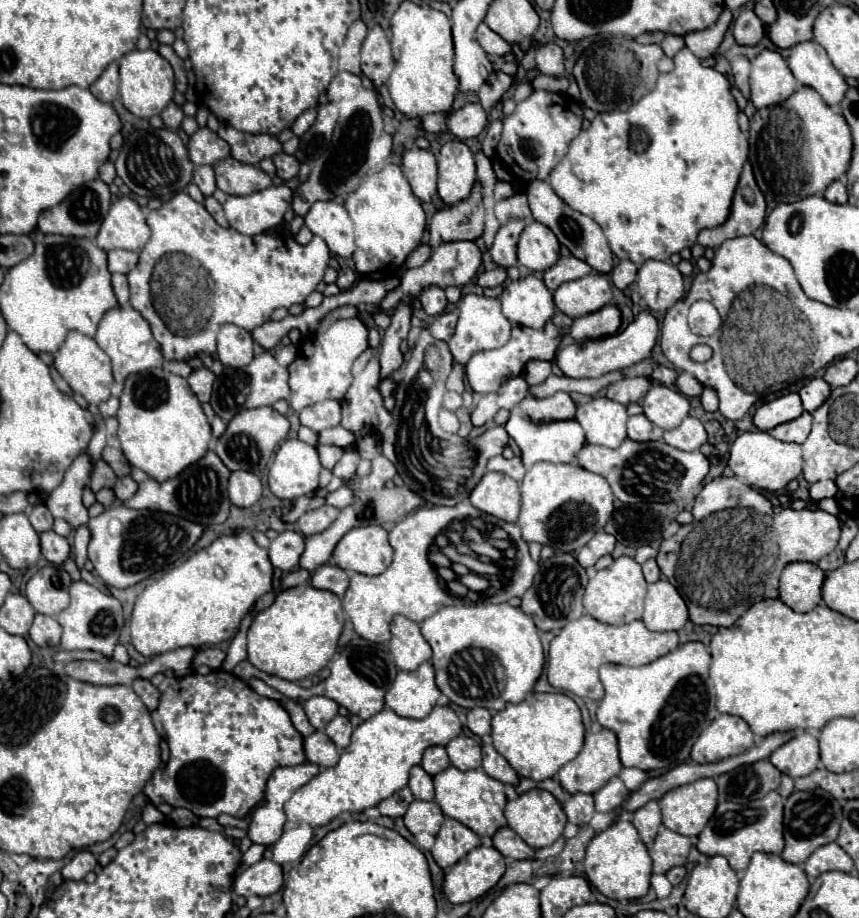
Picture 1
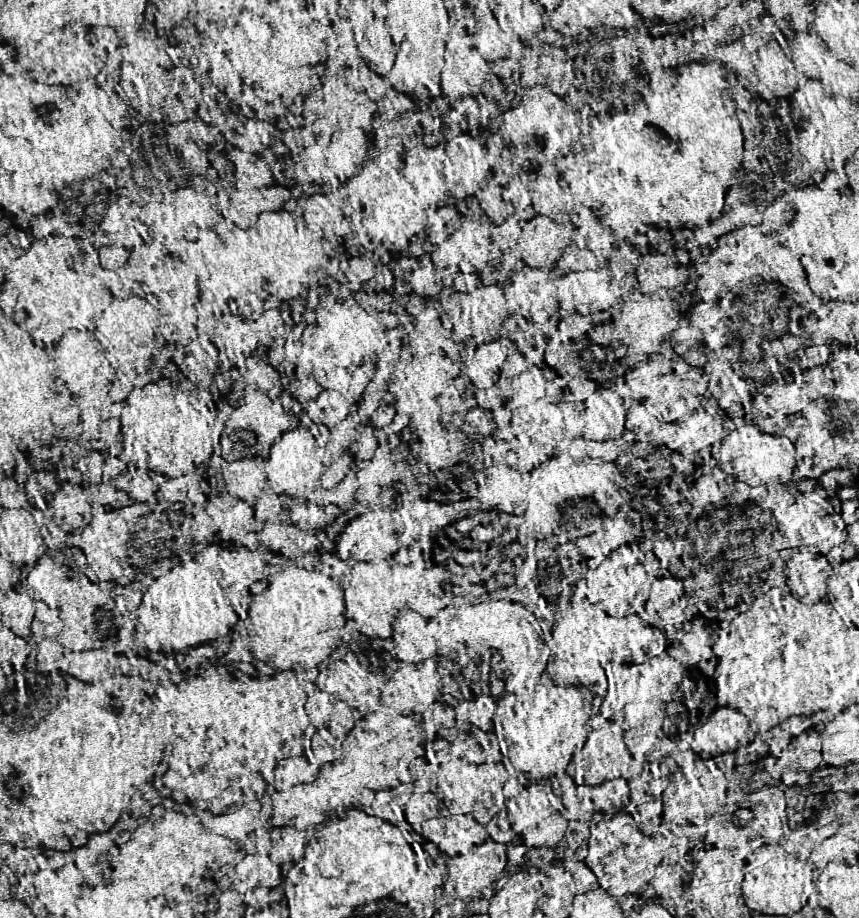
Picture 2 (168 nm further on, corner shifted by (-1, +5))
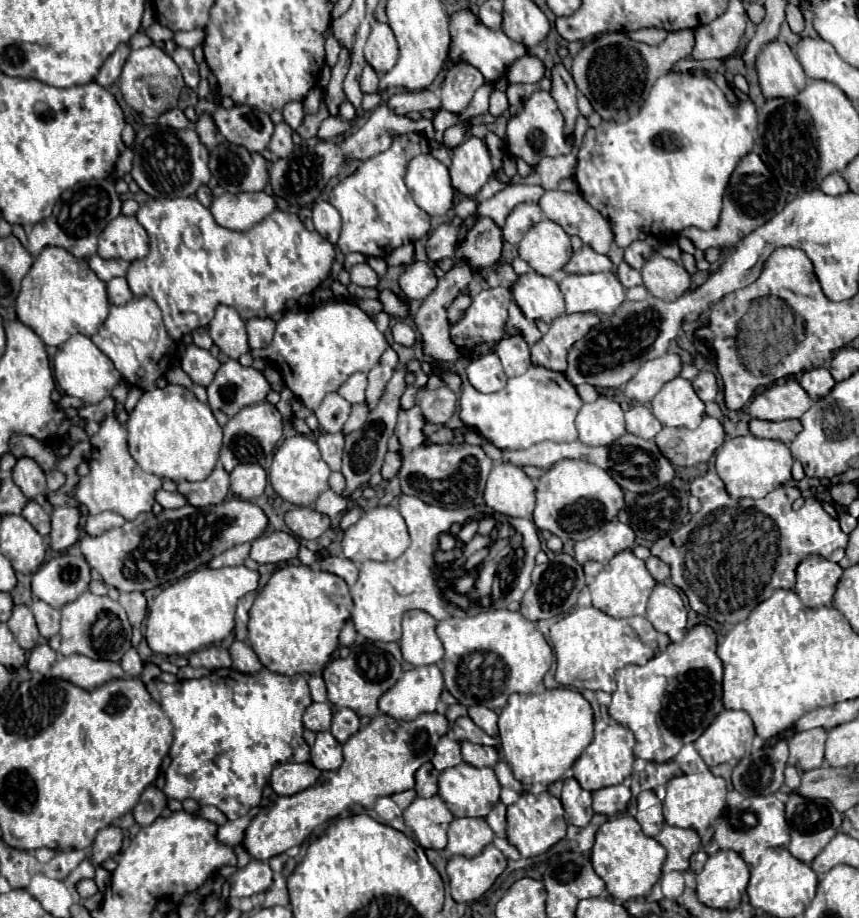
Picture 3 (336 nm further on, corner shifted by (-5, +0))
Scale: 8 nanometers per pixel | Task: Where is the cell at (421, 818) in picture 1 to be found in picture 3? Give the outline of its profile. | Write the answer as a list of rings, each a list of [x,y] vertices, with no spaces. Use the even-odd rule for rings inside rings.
[[[417,797],[405,811],[405,823],[413,829],[417,841],[425,849],[445,849],[447,845],[447,827],[453,821],[447,805],[437,797]]]

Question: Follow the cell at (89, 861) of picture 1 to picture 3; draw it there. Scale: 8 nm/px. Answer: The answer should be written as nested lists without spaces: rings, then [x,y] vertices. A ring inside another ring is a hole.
[[[107,827],[103,831],[97,833],[95,837],[95,843],[93,843],[93,857],[91,857],[91,863],[93,865],[101,865],[103,861],[111,859],[115,853],[119,853],[121,849],[121,841],[123,841],[123,833],[119,827]]]

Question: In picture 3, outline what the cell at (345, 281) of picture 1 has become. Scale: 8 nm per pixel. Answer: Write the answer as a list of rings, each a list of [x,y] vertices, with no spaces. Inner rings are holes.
[[[361,263],[361,265],[353,265],[351,281],[355,285],[359,285],[359,287],[377,287],[379,277],[377,277],[377,273],[367,263]]]

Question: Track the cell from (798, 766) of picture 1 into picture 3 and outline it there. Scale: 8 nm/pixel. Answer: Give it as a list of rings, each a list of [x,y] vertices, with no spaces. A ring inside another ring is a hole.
[[[821,727],[797,733],[789,741],[789,761],[787,763],[793,765],[799,773],[821,767],[825,739],[827,739],[827,731]]]

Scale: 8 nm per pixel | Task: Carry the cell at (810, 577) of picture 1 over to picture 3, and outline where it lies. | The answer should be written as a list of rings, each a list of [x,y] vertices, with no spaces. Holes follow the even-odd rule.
[[[811,555],[797,567],[795,593],[805,607],[823,607],[833,603],[833,593],[843,569],[819,555]]]

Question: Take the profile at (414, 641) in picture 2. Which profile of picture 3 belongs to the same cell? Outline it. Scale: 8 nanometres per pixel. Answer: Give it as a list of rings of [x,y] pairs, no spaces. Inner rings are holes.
[[[407,611],[403,615],[403,637],[399,647],[403,659],[415,667],[441,661],[443,643],[435,635],[435,619],[425,611]]]

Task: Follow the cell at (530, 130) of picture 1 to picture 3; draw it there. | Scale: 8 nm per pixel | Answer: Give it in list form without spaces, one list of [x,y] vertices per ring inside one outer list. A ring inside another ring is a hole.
[[[535,91],[531,99],[523,105],[523,111],[509,119],[507,123],[507,149],[513,157],[523,159],[531,167],[535,167],[543,157],[559,157],[569,155],[573,151],[573,135],[565,133],[565,119],[557,109],[555,99],[549,91]]]

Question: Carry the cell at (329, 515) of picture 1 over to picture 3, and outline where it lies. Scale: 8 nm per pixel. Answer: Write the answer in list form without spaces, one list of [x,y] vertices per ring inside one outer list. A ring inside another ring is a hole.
[[[307,507],[287,511],[285,523],[291,529],[291,533],[301,539],[317,539],[327,529],[331,529],[331,519],[327,515]]]

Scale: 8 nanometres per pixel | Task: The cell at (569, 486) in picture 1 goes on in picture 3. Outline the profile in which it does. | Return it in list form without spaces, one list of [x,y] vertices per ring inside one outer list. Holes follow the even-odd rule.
[[[561,459],[537,481],[537,505],[533,511],[533,523],[539,531],[549,531],[563,539],[565,551],[571,543],[591,537],[605,523],[615,521],[623,509],[623,489],[597,465],[575,459]]]

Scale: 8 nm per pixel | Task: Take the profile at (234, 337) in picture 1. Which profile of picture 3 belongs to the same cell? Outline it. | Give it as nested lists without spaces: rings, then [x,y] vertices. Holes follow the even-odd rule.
[[[219,305],[215,311],[215,319],[209,323],[209,335],[213,343],[225,353],[229,359],[239,359],[249,353],[249,339],[245,333],[245,321],[233,307]]]

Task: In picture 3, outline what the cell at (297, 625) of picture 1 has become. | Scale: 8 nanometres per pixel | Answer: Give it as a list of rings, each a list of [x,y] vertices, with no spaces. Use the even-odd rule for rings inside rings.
[[[285,565],[271,575],[249,611],[249,643],[269,671],[321,673],[339,645],[339,633],[351,611],[353,599],[341,577],[305,565]]]

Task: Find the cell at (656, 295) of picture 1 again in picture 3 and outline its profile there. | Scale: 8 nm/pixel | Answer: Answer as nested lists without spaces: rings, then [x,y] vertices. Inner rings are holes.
[[[653,255],[641,269],[645,289],[659,299],[675,301],[689,291],[689,273],[677,261]]]

